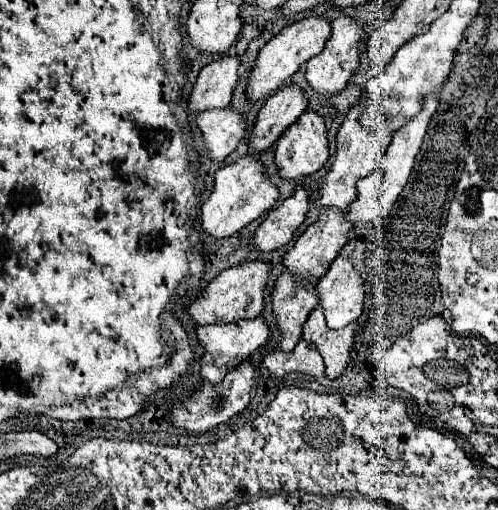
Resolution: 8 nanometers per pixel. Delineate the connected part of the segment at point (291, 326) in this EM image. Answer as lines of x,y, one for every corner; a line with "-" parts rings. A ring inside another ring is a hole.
281,273
273,285
271,303
277,327
281,331
281,339
275,349
289,353
301,339
301,329
309,313
317,307
315,283
309,285
297,281
291,273

